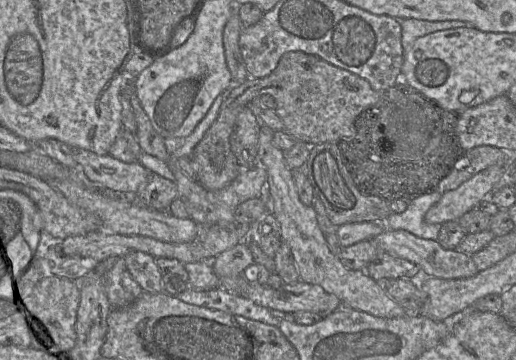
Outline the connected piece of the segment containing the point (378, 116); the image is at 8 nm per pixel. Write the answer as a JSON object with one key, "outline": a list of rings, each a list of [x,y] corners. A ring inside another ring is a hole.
{"outline":[[[400,80],[394,86],[381,92],[379,101],[375,105],[365,109],[356,118],[356,134],[350,139],[342,139],[338,141],[338,146],[344,157],[344,161],[358,190],[364,195],[378,196],[390,202],[396,199],[406,199],[407,201],[410,201],[418,196],[437,190],[438,184],[442,179],[449,175],[455,167],[456,162],[460,159],[466,159],[466,150],[464,150],[460,145],[457,135],[457,124],[461,113],[462,112],[451,112],[442,109],[436,103],[426,98],[421,92],[411,87],[403,80]]]}

